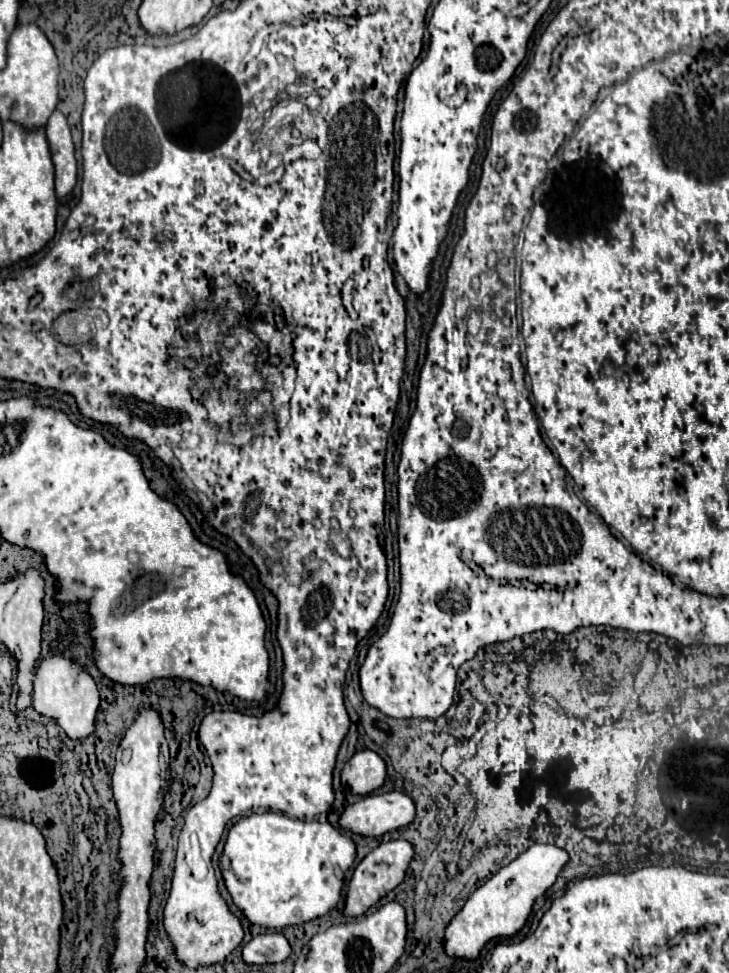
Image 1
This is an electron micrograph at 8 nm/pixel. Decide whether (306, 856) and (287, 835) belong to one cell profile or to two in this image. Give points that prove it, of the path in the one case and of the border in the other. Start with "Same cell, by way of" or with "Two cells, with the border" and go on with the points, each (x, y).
Same cell, by way of (297, 846)

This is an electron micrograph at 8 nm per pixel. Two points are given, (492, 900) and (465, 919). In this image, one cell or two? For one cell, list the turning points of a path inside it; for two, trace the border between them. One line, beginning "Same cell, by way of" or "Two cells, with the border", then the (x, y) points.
Same cell, by way of (487, 896)

